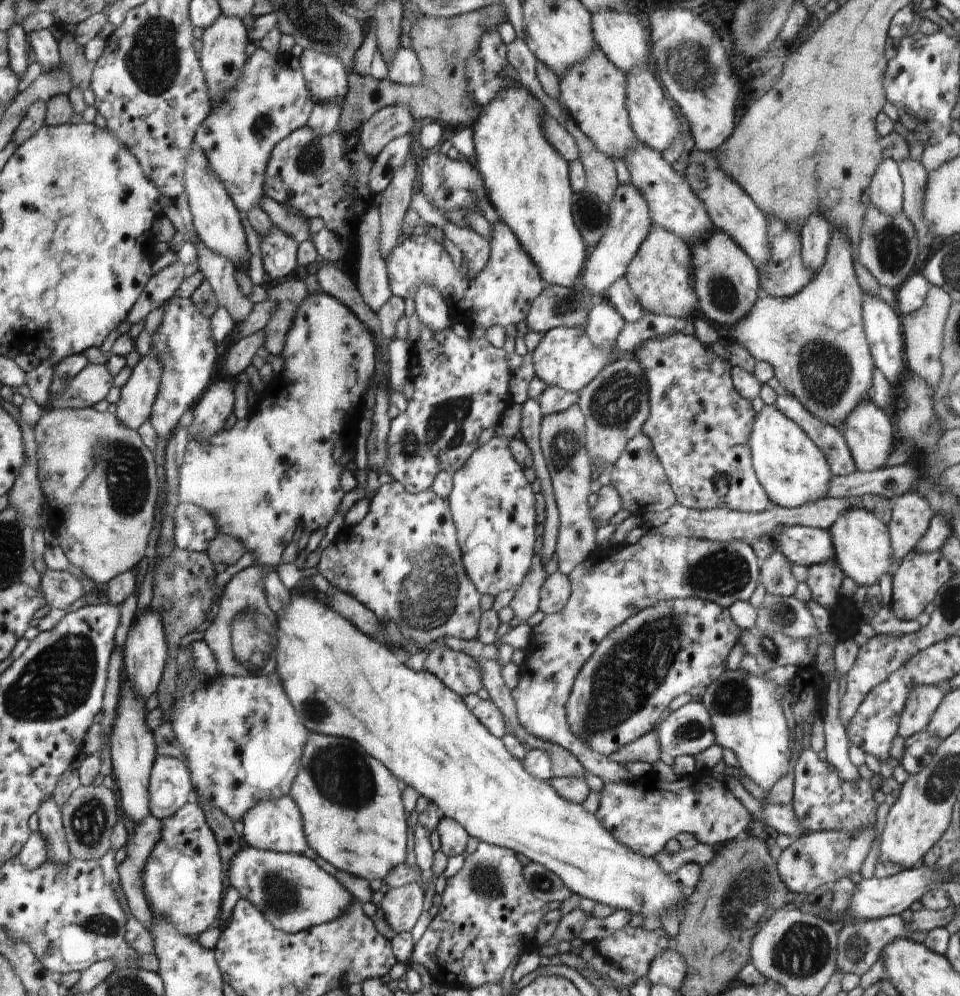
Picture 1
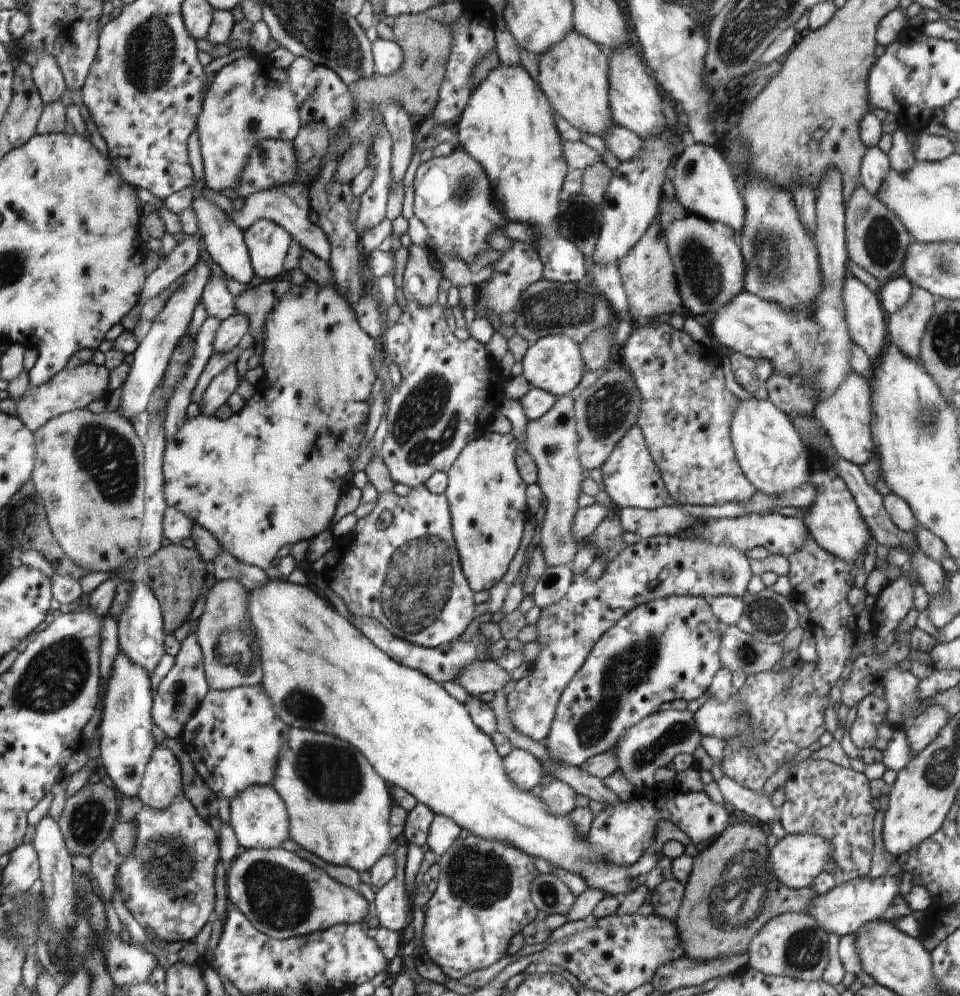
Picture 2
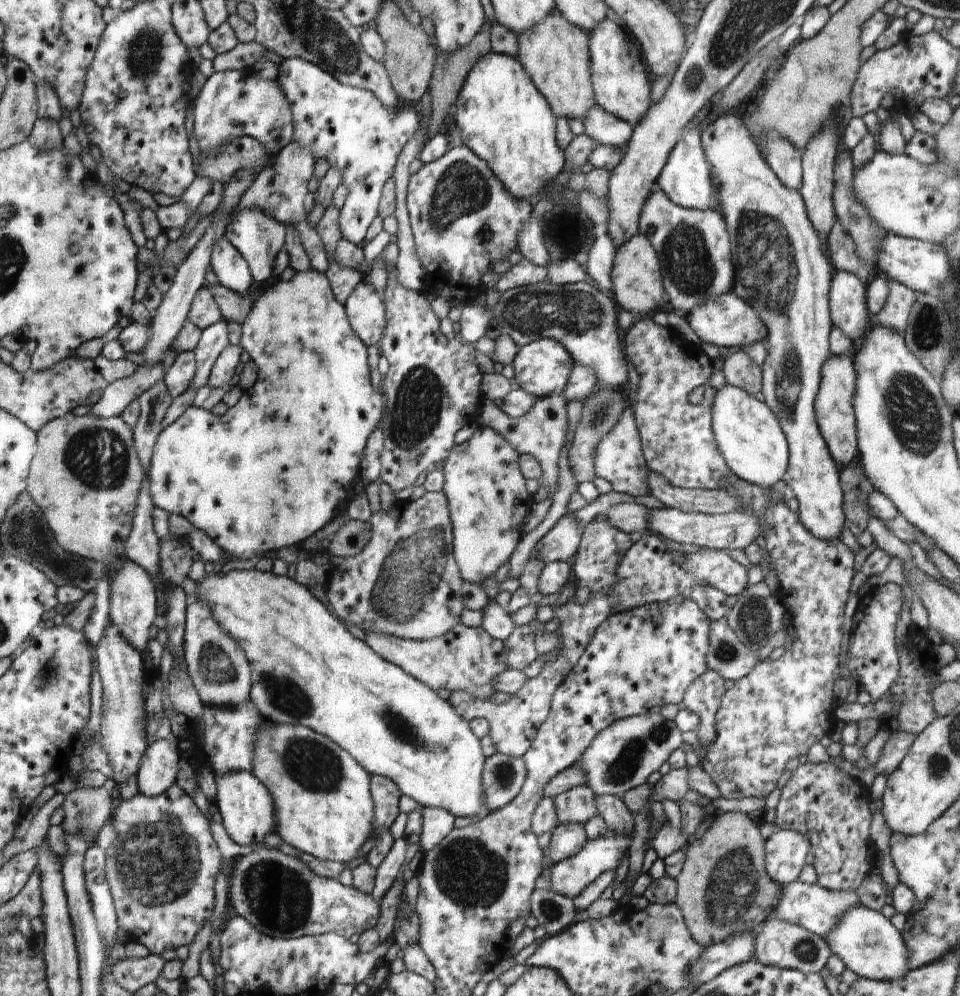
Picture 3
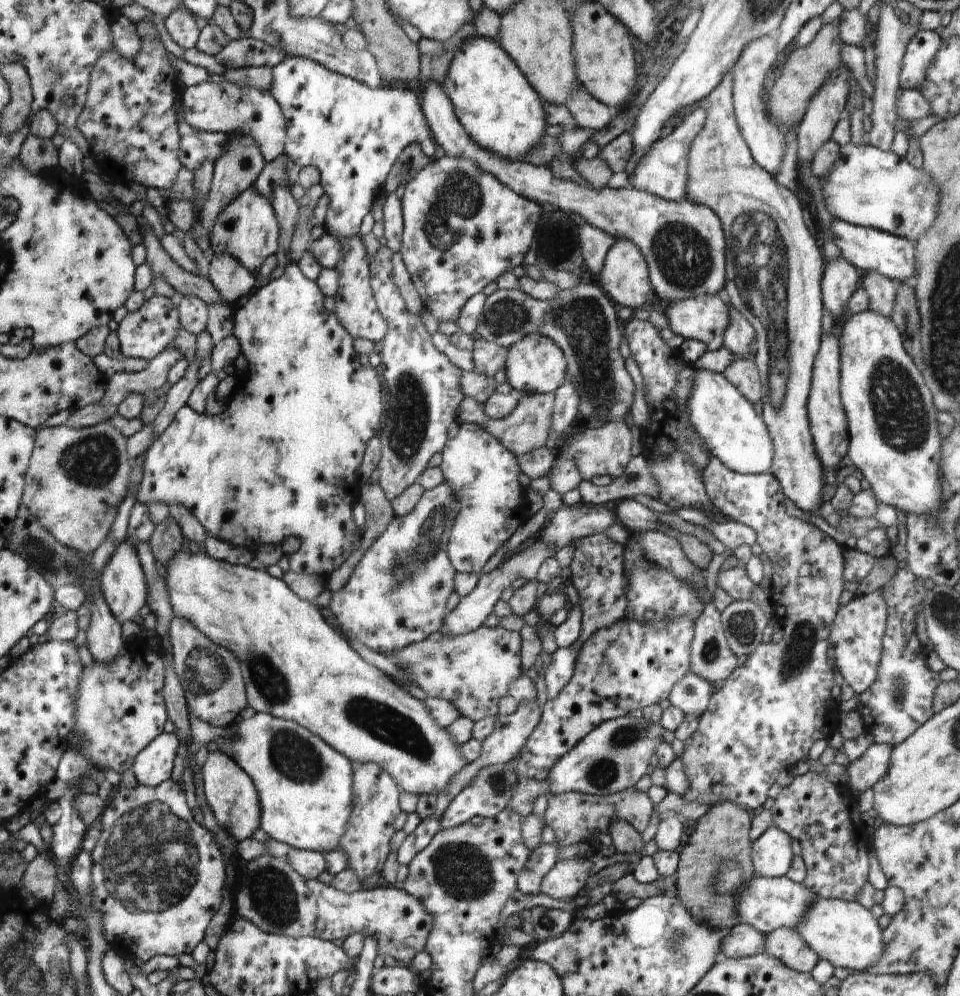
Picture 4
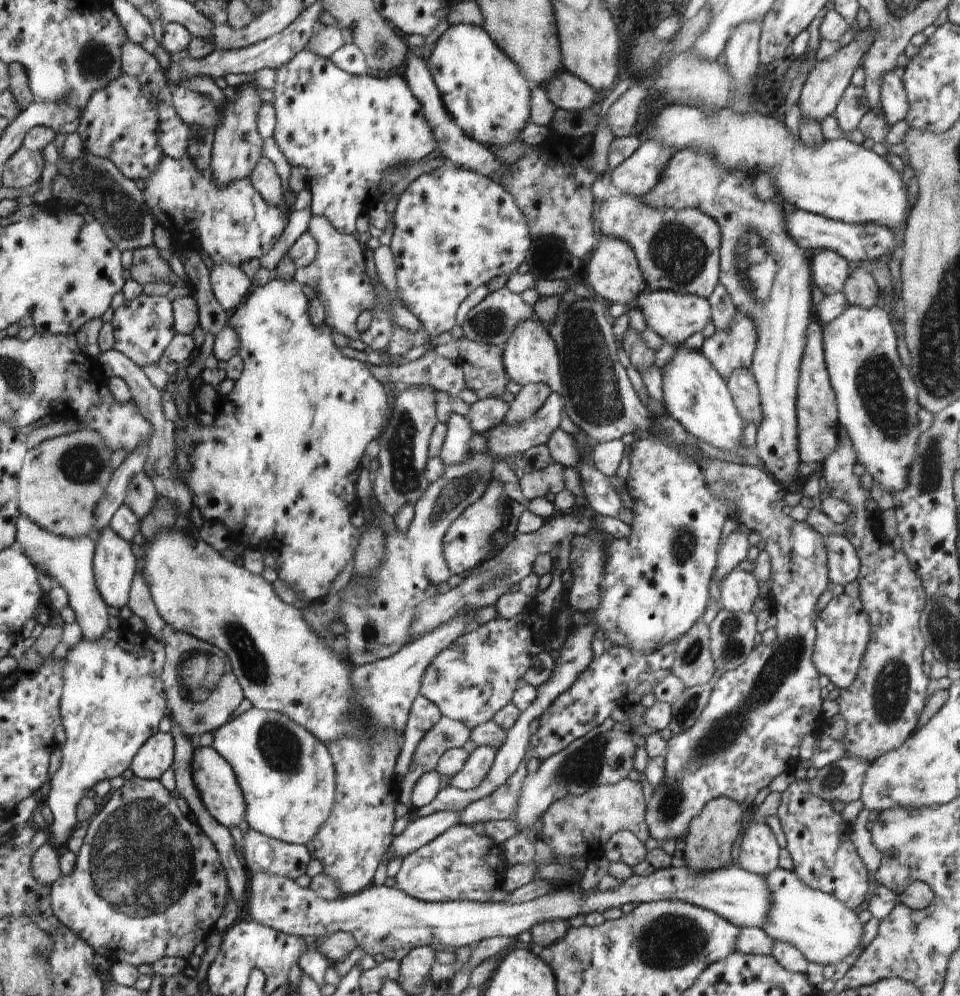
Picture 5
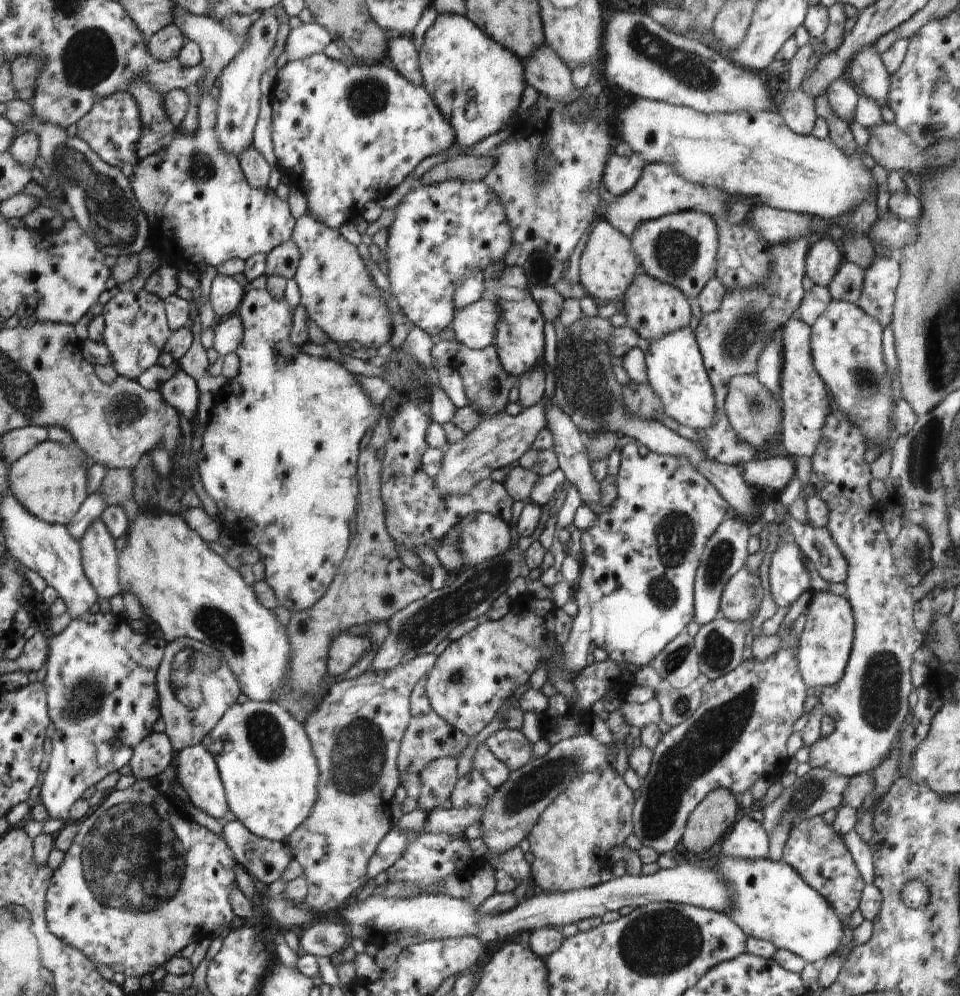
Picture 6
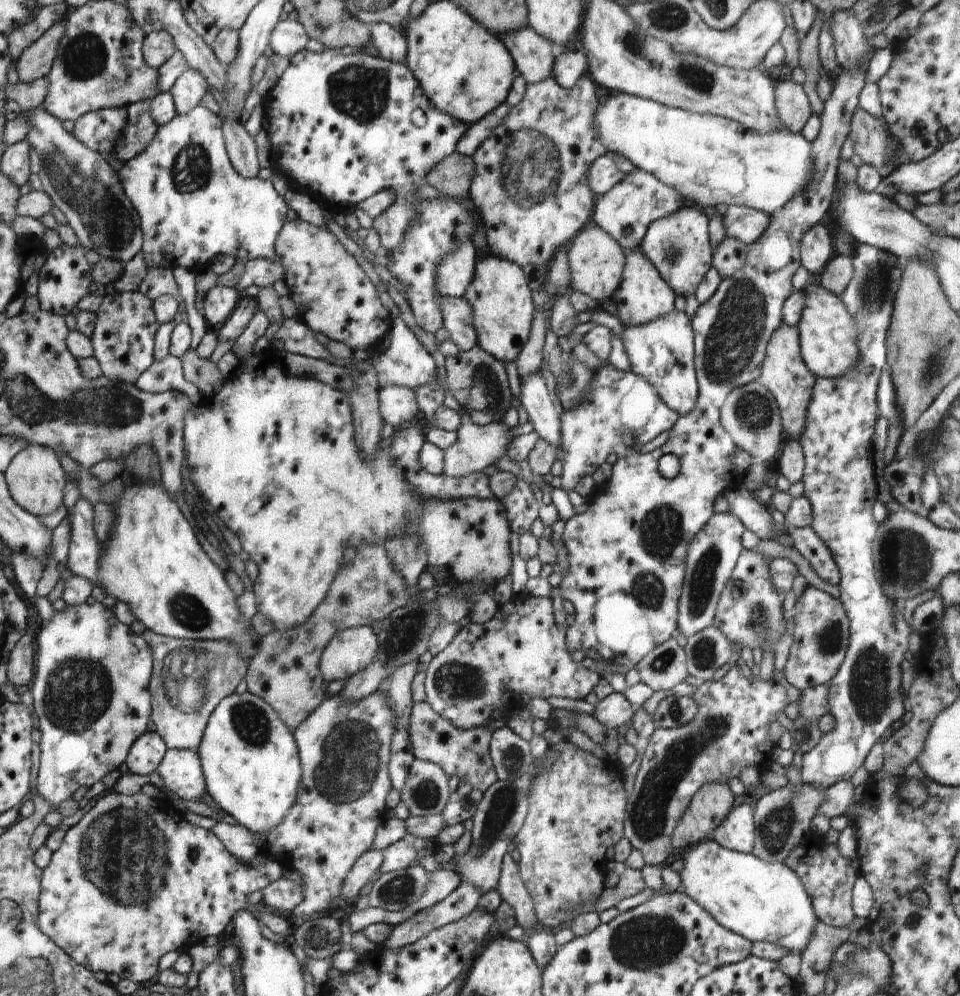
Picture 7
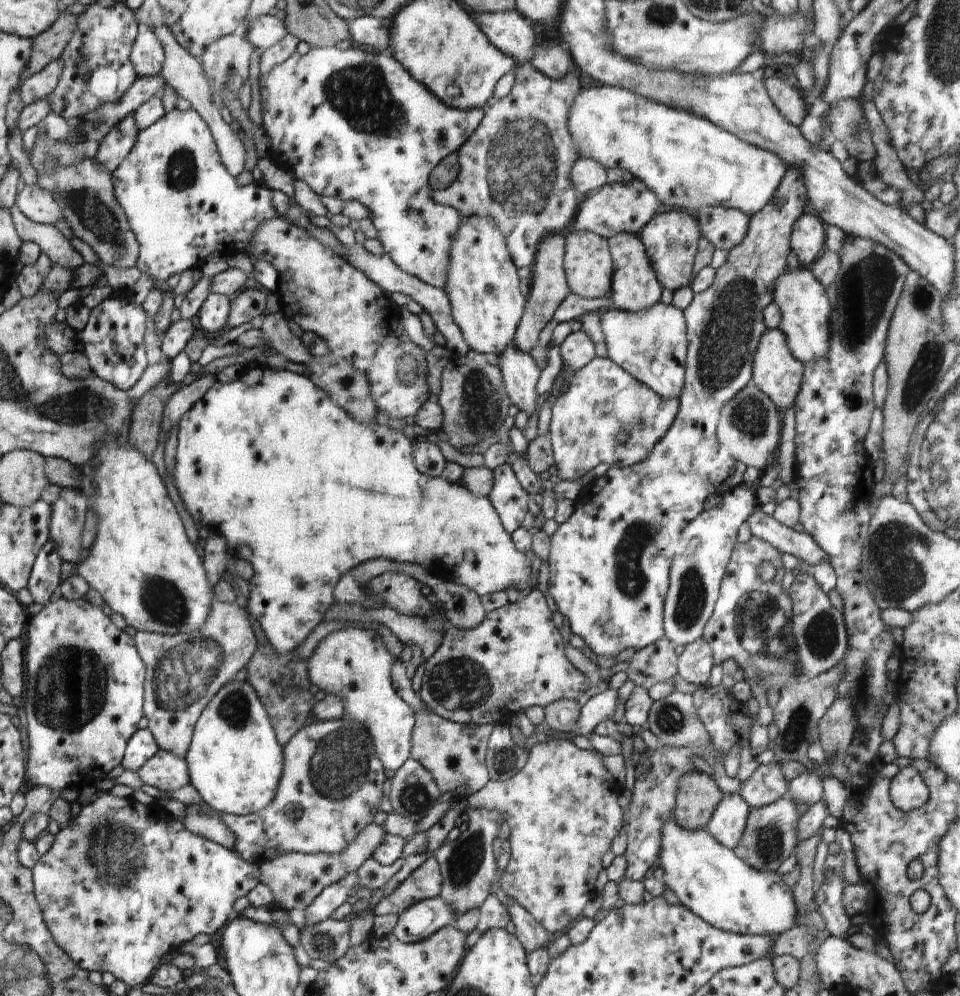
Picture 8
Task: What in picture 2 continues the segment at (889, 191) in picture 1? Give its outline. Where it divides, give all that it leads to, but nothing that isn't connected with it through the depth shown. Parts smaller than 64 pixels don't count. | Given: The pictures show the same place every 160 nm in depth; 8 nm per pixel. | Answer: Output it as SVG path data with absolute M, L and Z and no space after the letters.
M878 145L868 147L859 166L860 182L870 194L875 196L876 193L879 193L882 181L890 168L891 164L887 153L880 150Z

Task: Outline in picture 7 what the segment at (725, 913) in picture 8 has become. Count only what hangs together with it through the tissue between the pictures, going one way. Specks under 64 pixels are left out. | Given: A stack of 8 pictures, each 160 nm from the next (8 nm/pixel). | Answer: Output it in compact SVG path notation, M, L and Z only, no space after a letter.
M713 838L690 845L682 856L680 892L704 907L724 928L754 941L766 941L800 954L817 920L807 890L786 863L769 863L752 853L720 846Z

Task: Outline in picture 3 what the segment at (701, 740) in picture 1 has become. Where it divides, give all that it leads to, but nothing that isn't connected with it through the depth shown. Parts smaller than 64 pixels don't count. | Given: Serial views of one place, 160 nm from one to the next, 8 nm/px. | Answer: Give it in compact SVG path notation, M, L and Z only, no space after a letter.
M658 712L629 716L603 728L577 760L585 772L586 785L595 795L614 795L623 798L625 791L636 788L648 780L673 750L683 743L683 733L673 720L666 720Z

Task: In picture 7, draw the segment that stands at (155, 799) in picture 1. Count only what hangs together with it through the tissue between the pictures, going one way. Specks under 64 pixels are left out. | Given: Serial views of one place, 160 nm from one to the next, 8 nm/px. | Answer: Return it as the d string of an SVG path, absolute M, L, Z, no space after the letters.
M153 729L141 734L130 747L126 766L135 775L149 775L157 770L168 748L163 738Z

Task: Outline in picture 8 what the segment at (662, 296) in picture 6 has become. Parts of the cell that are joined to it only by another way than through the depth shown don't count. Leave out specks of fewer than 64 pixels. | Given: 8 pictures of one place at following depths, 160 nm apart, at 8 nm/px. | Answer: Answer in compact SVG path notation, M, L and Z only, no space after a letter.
M616 233L607 241L612 255L612 262L614 263L610 290L614 308L628 311L629 313L639 313L641 310L650 309L652 305L661 300L664 288L657 279L639 235Z

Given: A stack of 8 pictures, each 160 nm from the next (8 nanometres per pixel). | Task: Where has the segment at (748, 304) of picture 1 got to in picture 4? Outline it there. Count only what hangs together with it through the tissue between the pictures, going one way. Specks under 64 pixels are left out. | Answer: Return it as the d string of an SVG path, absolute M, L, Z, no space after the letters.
M436 81L420 82L419 96L423 113L435 135L439 154L464 157L475 162L488 174L493 174L516 194L547 209L560 209L580 214L594 228L619 239L633 242L643 254L649 268L653 292L662 300L683 301L698 295L717 295L725 288L726 247L722 223L710 207L696 202L667 201L648 191L633 188L611 189L581 186L573 181L555 178L547 166L533 165L524 160L511 161L480 148L464 130L453 104Z

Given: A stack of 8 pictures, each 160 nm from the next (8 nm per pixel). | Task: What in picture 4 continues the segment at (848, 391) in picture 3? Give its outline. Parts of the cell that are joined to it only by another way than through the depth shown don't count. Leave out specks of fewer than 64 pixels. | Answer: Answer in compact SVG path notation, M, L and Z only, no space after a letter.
M822 333L813 364L811 385L807 398L807 415L817 457L823 468L839 466L849 447L846 413L840 394L840 347L836 333Z

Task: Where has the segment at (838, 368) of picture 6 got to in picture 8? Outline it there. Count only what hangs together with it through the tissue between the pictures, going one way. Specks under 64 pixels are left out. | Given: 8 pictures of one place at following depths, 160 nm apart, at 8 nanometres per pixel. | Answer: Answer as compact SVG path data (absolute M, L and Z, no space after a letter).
M799 266L794 270L787 268L775 282L772 301L780 309L778 329L785 333L792 356L803 363L823 357L829 349L831 306L825 287L818 282L810 268L806 266Z

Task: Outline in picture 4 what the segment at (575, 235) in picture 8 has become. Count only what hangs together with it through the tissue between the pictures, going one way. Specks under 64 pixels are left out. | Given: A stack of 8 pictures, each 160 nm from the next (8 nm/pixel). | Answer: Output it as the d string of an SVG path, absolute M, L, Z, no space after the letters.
M618 239L608 250L602 265L599 281L601 288L619 308L640 309L649 302L653 286L649 279L649 268L640 249L628 239Z

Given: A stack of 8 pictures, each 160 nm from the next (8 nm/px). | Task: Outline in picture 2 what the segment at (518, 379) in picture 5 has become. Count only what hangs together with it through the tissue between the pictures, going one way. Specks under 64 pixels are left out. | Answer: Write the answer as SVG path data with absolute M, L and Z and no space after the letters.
M565 334L540 338L535 344L529 346L521 362L524 367L521 376L528 382L528 385L544 390L554 397L570 395L585 373L580 346Z

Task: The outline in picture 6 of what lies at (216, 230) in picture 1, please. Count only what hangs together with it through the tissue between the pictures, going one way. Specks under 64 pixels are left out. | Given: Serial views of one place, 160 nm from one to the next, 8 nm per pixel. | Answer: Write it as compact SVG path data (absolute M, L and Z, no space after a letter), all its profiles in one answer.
M218 273L211 284L210 304L216 318L232 314L243 302L244 288L231 275Z

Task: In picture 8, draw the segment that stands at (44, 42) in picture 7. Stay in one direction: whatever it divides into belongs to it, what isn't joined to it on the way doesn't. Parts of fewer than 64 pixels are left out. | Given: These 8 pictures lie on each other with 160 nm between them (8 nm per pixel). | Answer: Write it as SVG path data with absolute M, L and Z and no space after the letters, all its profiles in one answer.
M69 12L60 13L60 17L50 29L34 37L31 60L28 61L21 81L40 72L53 60L60 58L77 27L78 16Z

